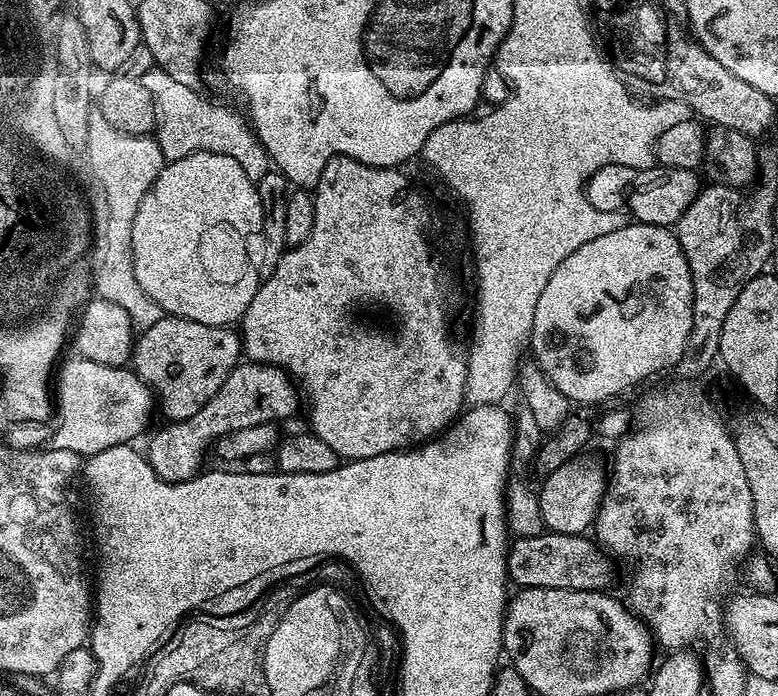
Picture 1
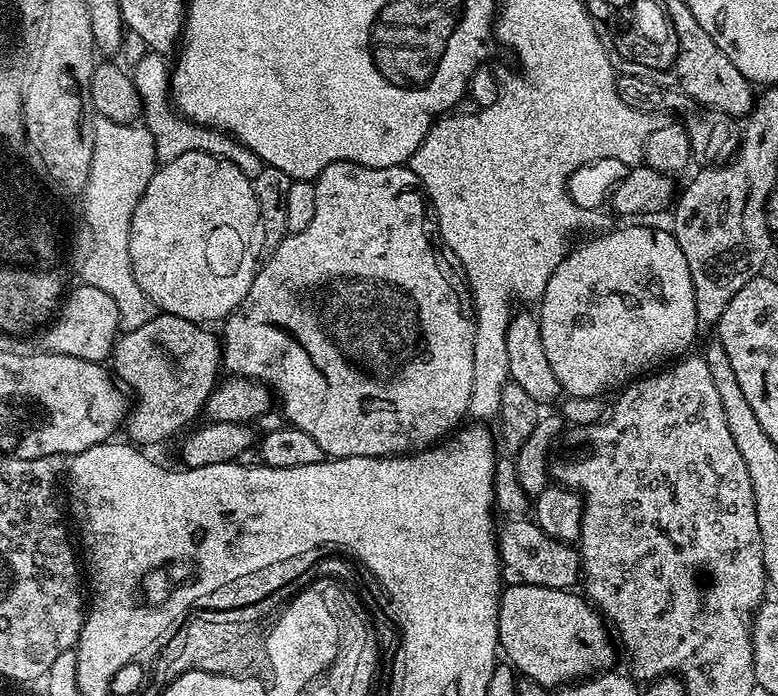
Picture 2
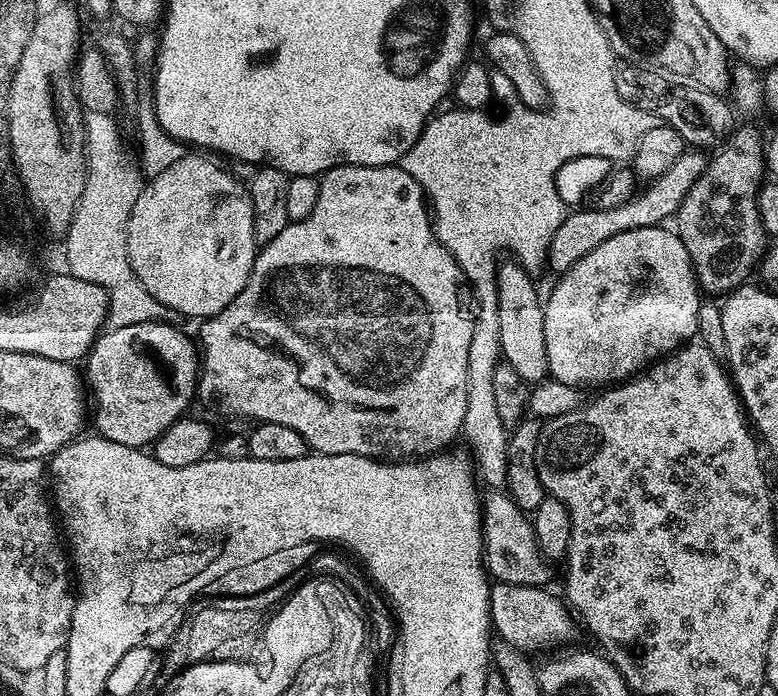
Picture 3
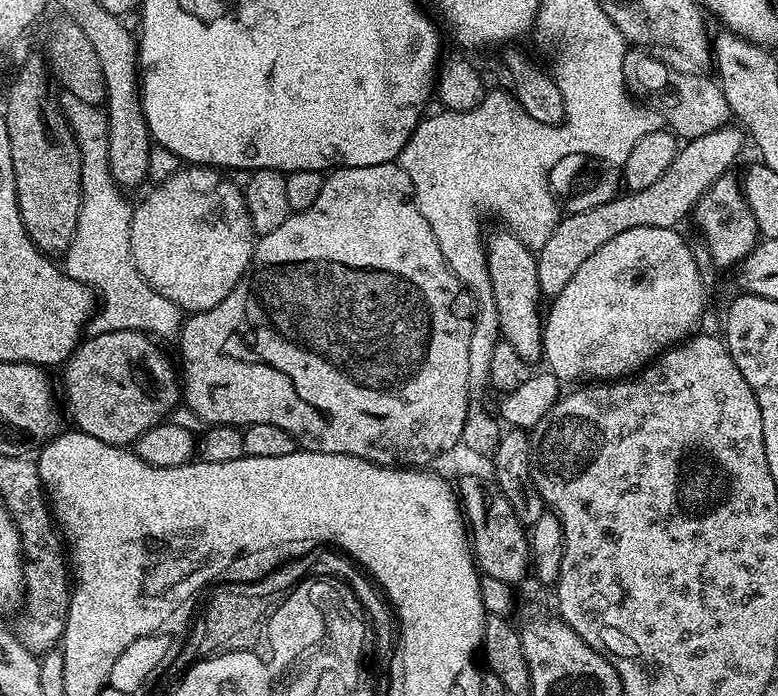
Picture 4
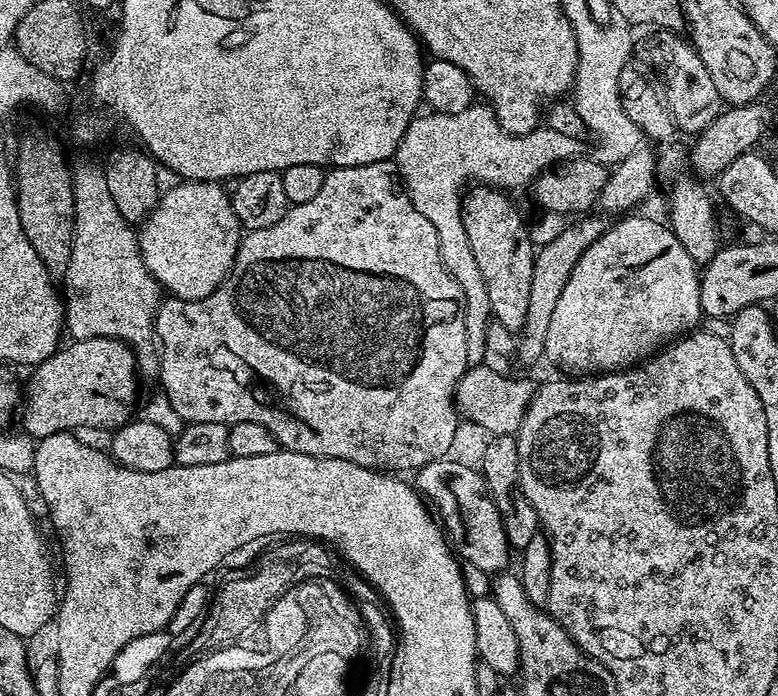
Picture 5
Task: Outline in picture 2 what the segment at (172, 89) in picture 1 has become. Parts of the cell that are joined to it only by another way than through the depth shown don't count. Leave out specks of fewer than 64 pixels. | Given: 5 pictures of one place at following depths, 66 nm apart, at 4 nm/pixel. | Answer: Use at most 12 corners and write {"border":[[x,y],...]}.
{"border":[[145,51],[130,70],[159,163],[200,151],[253,180],[264,167],[227,133],[172,109],[170,68]]}

